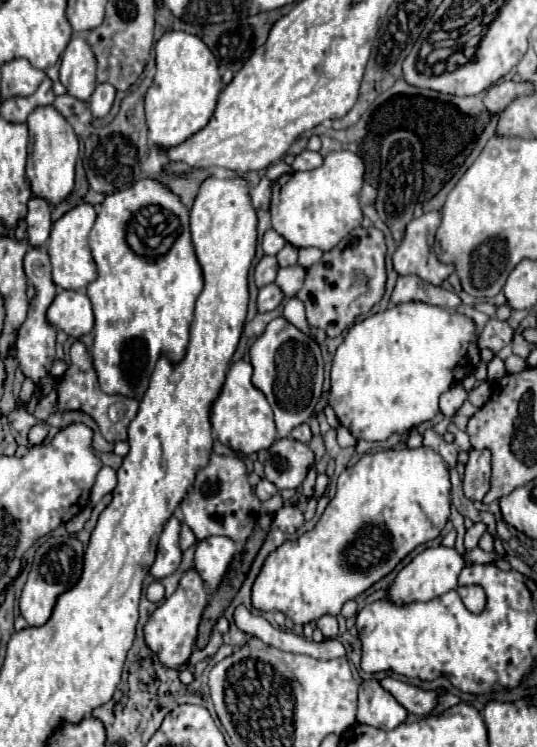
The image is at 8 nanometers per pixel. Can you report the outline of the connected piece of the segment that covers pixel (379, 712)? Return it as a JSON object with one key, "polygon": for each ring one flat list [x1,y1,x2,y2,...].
{"polygon":[[378,679,362,681,358,689,358,723,388,731,404,723,406,715,408,711,390,693,386,693,386,689,382,689]]}

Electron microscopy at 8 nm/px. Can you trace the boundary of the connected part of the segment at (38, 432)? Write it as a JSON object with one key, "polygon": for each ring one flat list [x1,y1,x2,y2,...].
{"polygon":[[42,423,34,425,34,427,30,429,30,433,28,433,28,441,30,441,32,445,40,445,46,437,48,437,48,429,46,429,46,425,42,425]]}

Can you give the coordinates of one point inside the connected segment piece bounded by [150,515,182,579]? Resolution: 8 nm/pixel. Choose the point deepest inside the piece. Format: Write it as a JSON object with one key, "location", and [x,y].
{"location":[169,554]}

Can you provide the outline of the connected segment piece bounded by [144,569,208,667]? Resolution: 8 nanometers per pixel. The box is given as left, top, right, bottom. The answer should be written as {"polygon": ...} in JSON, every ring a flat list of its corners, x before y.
{"polygon":[[190,569,182,575,174,595,170,599,166,599,162,605,158,605,158,609,150,615,150,619,144,627,146,645,160,657,160,661,166,667,178,667,188,661,188,657,194,649,194,643,196,643,198,623,200,623,206,603,208,603,206,585,202,585,202,577,198,577,198,571]]}

